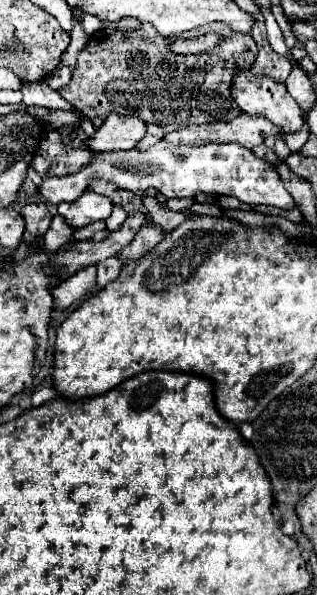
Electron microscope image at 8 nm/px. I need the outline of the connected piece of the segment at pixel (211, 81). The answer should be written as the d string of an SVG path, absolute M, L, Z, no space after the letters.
M142 23L134 31L100 29L80 51L72 81L60 89L60 95L90 119L106 119L110 113L140 115L140 119L162 127L166 133L194 123L234 119L240 115L240 109L228 97L228 87L236 75L234 65L236 61L252 65L258 47L250 35L222 31L220 37L222 41L210 51L176 55L168 51L170 39L156 35L150 23Z

